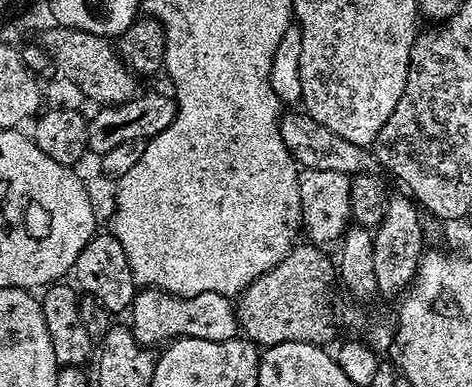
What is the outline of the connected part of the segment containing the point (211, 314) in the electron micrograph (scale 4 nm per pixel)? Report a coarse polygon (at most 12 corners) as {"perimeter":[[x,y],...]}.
{"perimeter":[[155,287],[129,310],[148,348],[178,337],[224,343],[238,337],[232,299],[183,298]]}

